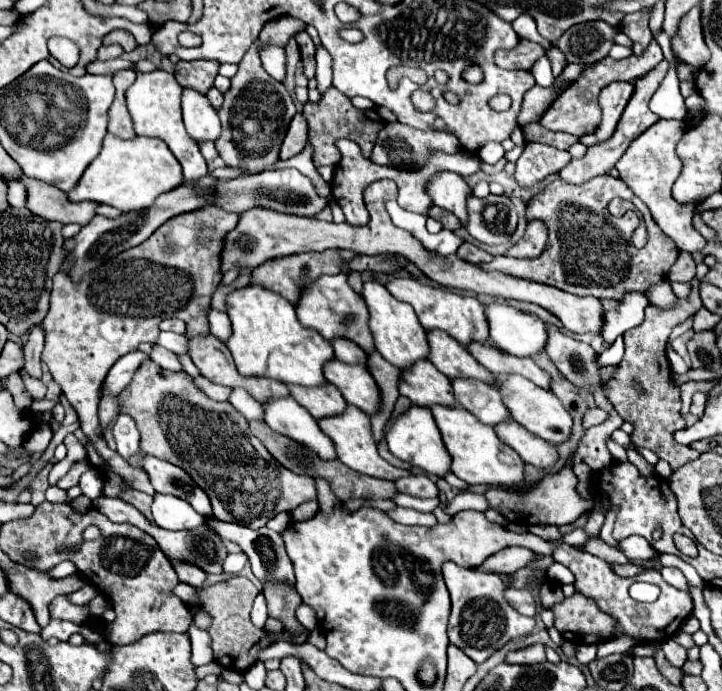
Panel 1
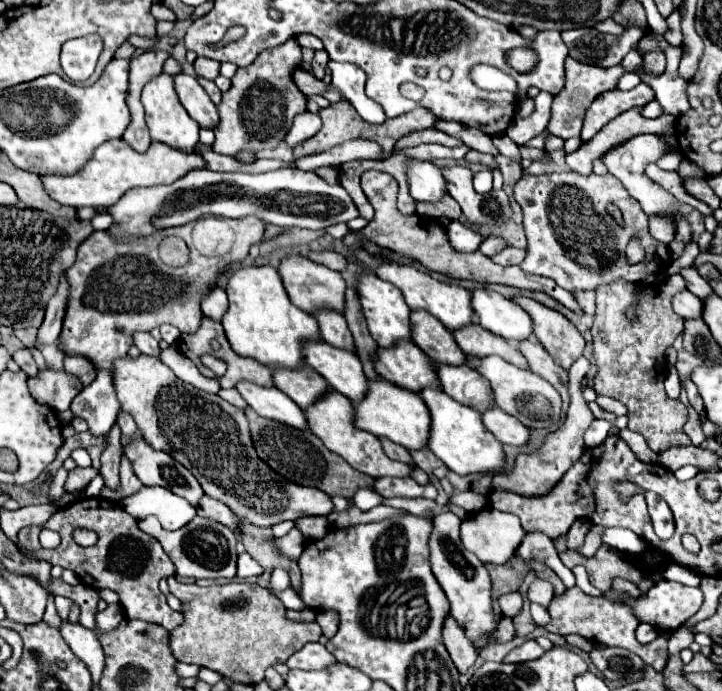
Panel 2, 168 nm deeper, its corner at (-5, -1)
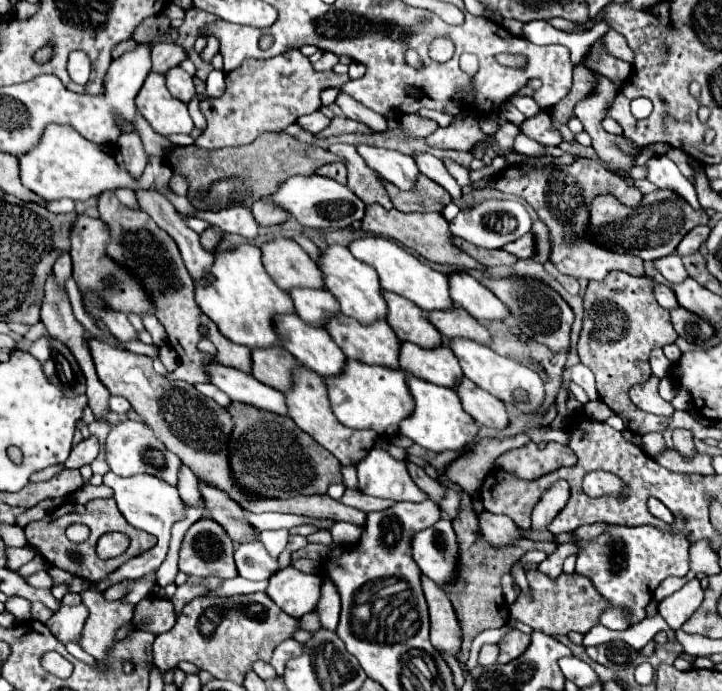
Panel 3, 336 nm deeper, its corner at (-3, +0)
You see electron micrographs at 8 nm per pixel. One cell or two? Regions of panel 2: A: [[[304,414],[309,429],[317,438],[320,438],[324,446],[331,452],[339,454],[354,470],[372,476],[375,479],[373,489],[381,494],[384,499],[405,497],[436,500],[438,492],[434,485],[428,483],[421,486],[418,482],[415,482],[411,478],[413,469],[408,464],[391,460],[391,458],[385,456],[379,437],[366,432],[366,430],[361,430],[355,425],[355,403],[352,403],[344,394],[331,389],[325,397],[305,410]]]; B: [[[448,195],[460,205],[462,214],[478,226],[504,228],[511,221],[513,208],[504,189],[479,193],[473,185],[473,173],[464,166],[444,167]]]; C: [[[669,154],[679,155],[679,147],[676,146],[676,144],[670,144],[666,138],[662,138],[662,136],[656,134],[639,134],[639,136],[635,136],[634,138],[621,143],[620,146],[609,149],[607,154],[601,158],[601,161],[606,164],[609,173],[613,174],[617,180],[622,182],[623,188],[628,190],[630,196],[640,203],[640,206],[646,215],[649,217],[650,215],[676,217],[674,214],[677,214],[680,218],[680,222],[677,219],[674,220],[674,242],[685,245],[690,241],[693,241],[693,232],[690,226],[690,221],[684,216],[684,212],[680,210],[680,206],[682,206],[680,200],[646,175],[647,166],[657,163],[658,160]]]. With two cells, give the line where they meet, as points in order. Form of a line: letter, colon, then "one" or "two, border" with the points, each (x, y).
A: two, border (410, 477), (384, 475), (375, 479)
B: one
C: one

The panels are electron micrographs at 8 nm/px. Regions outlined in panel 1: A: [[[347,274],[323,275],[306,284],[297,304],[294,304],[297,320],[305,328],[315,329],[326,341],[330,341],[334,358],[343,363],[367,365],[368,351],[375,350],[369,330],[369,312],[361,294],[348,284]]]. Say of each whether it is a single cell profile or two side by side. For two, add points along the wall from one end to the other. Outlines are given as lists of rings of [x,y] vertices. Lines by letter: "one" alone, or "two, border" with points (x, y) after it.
A: two, border (330, 342), (337, 336), (343, 336), (356, 342), (367, 352)

